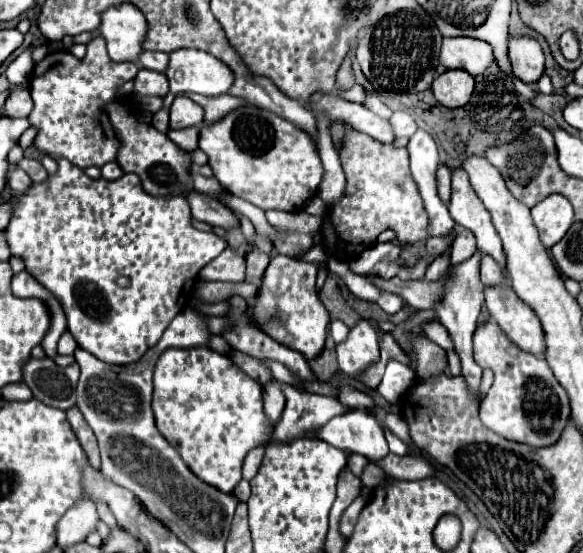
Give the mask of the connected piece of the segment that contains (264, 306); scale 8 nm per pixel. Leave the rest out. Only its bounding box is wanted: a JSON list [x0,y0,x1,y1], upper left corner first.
[250,255,330,361]

